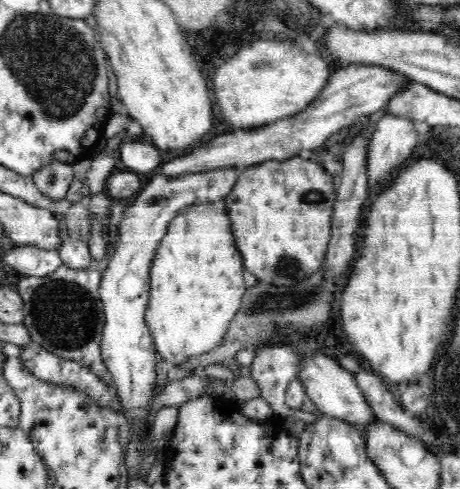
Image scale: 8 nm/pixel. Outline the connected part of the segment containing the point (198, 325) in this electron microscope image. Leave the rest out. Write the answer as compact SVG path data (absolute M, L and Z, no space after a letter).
M196 200L194 204L180 208L170 220L152 263L151 293L145 319L152 331L157 354L172 365L218 346L247 291L244 285L245 264L236 245L235 233L232 234L232 219L226 208L214 208L212 204L214 200Z

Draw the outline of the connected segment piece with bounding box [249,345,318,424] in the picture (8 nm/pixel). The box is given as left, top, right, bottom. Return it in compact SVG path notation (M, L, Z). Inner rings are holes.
M260 346L254 349L254 359L250 364L250 379L258 389L258 398L264 400L265 403L270 405L272 414L275 418L302 420L306 424L310 424L318 418L318 414L310 414L304 410L294 410L286 404L286 393L288 385L296 379L296 372L298 372L298 355L294 353L292 347L274 346L266 347Z

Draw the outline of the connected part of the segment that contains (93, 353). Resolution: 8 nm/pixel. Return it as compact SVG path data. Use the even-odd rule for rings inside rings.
M62 263L46 276L24 275L18 280L16 288L23 300L28 319L25 327L31 340L48 352L71 356L72 360L83 360L96 374L104 376L107 368L101 357L105 318L98 294L100 274L94 268L74 268Z

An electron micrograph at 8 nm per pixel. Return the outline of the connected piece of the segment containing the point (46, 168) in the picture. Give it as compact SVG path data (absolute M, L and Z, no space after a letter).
M48 163L32 172L30 180L50 198L65 198L72 182L72 167L67 163Z

